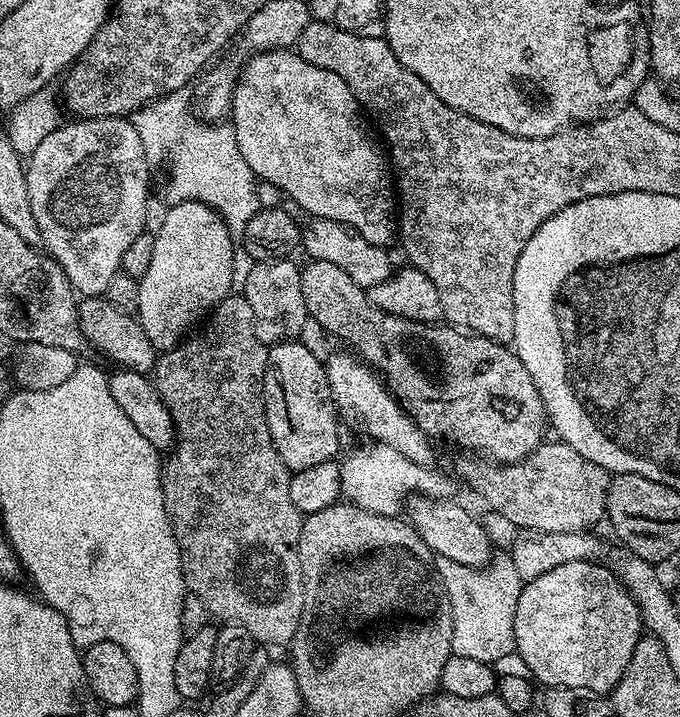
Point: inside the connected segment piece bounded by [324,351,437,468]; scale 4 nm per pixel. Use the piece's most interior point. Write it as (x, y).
(356, 388)

